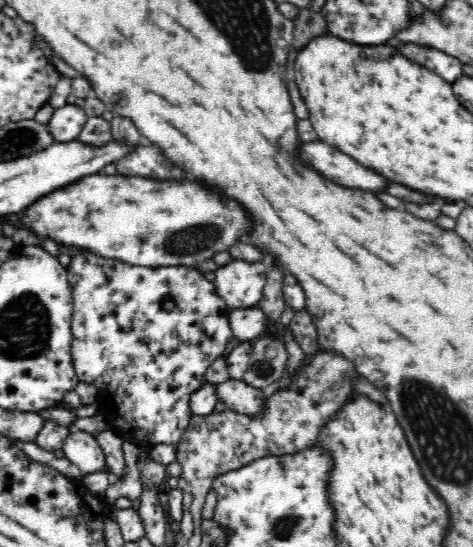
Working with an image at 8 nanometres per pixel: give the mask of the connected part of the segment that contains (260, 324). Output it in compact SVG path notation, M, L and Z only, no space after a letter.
M257 307L236 308L232 309L230 315L228 315L228 322L236 339L253 343L253 341L268 333L270 319Z

